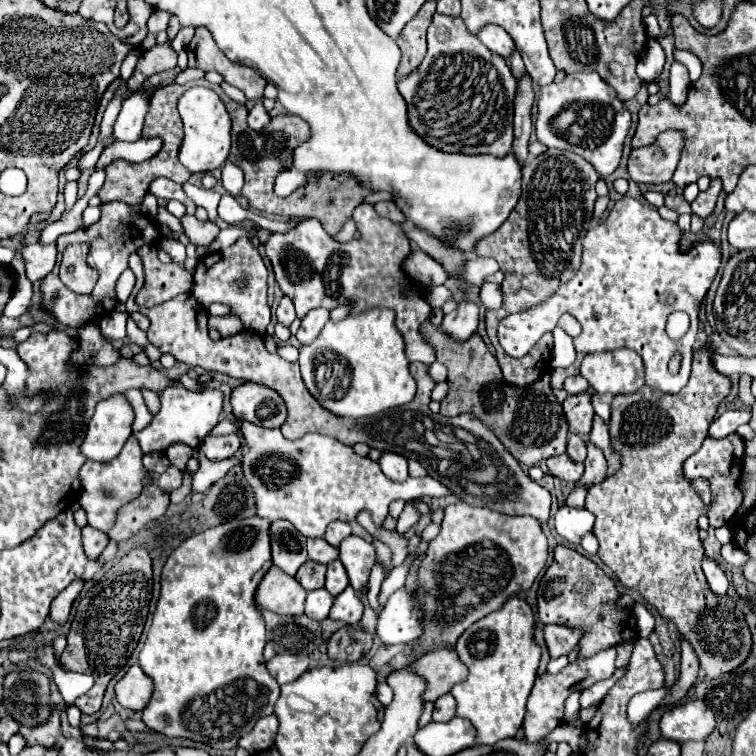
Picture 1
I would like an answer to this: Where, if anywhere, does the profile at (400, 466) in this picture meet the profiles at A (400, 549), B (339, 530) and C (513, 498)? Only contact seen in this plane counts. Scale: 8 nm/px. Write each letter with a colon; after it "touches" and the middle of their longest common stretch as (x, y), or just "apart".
A: apart
B: apart
C: touches (397, 454)

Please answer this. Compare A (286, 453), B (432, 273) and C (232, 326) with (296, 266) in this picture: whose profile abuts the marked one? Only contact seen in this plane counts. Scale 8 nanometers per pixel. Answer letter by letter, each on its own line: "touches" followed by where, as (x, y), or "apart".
A: apart
B: touches (407, 275)
C: apart

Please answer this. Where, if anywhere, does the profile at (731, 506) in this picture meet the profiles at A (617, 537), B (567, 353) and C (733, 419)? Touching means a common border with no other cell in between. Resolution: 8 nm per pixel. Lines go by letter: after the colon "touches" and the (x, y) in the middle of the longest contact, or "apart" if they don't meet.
A: touches (689, 457)
B: apart
C: touches (721, 437)

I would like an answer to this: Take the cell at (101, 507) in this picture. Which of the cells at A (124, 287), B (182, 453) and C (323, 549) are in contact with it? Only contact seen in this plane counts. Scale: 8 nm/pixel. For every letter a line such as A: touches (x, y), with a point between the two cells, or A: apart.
A: apart
B: apart
C: apart

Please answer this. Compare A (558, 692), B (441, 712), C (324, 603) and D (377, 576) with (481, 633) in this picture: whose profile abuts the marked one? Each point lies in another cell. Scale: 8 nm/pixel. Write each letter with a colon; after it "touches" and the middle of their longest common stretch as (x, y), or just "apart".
A: touches (526, 701)
B: touches (455, 702)
C: apart
D: apart

